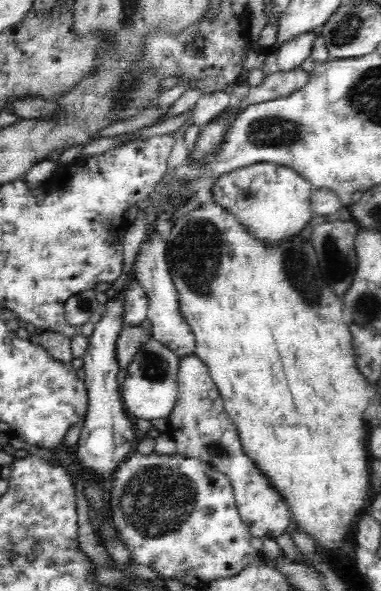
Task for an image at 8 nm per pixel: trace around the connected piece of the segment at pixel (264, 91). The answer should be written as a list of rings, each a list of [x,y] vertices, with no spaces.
[[[301,67],[266,75],[260,85],[250,87],[248,95],[238,102],[238,107],[243,110],[250,103],[284,98],[295,90],[300,90],[308,82],[309,75]]]

